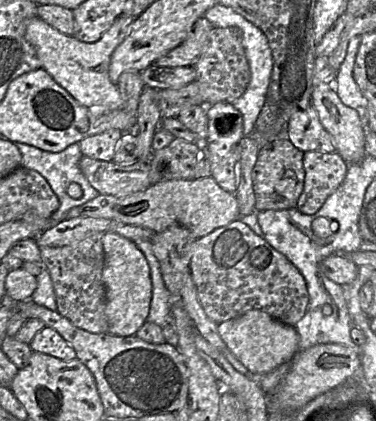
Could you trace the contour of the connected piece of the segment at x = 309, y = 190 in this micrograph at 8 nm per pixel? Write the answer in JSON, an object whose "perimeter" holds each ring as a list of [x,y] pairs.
{"perimeter":[[[337,151],[304,153],[304,189],[296,209],[306,215],[319,211],[328,197],[335,192],[346,178],[348,163]]]}

